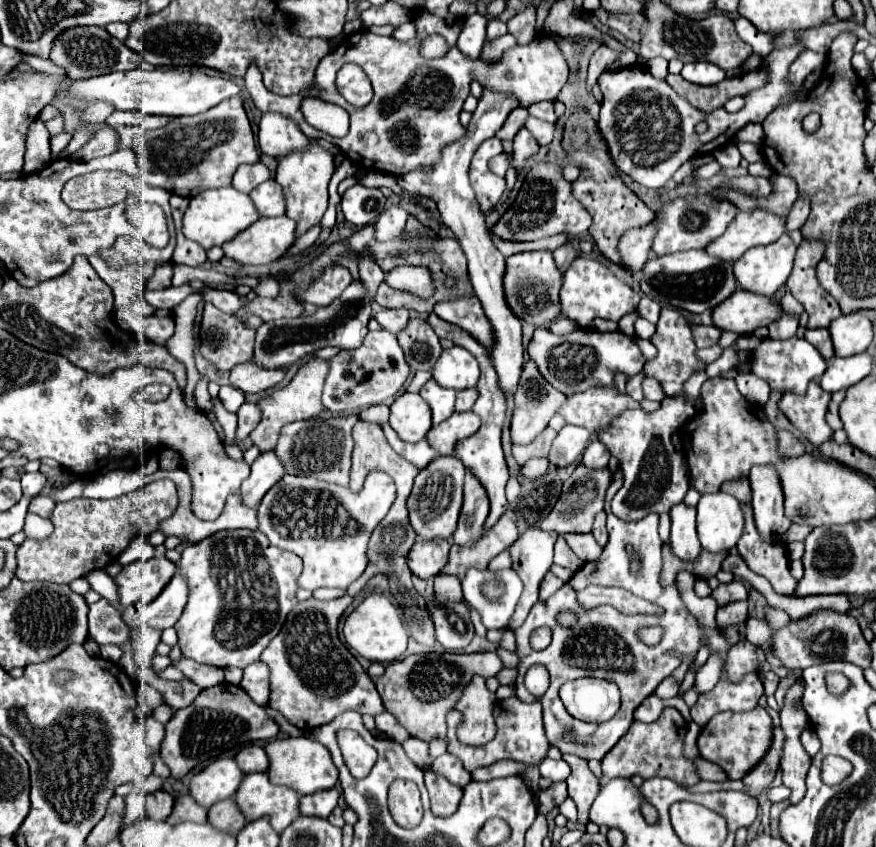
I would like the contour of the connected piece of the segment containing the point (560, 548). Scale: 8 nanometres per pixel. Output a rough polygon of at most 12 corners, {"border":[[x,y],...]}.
{"border":[[563,537],[555,543],[555,563],[571,571],[583,561],[569,549]]}

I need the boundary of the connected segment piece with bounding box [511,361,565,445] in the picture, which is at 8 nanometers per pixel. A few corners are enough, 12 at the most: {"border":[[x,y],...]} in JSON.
{"border":[[529,361],[515,393],[511,441],[531,443],[565,403]]}

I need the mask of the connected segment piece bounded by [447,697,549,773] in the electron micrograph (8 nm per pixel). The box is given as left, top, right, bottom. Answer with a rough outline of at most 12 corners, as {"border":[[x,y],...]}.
{"border":[[497,701],[495,739],[461,745],[447,713],[447,751],[469,773],[501,759],[537,767],[549,741],[541,703]]}

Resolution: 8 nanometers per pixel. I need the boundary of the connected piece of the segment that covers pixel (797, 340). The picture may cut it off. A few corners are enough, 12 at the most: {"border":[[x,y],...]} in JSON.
{"border":[[765,337],[751,373],[805,395],[827,361],[805,339]]}

